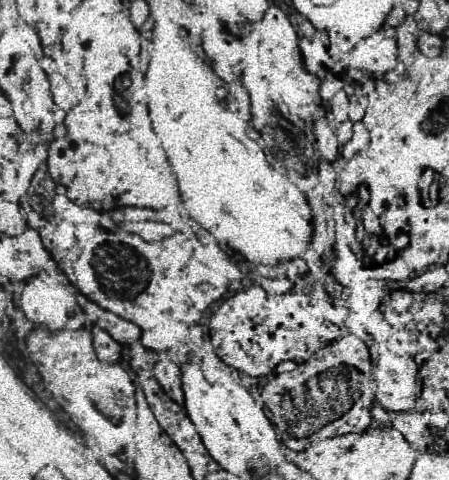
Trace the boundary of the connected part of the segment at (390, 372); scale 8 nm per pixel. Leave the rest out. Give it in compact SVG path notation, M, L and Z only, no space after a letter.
M396 353L380 355L374 365L374 379L374 397L386 411L414 411L422 384L418 381L418 367L413 359Z

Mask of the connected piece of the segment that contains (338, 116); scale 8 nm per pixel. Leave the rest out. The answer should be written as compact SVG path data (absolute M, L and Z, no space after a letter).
M339 90L336 95L332 97L330 105L332 105L332 117L334 117L338 123L348 119L348 97L346 97L344 90Z

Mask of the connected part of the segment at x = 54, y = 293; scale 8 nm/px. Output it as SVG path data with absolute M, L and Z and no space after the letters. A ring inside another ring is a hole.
M48 271L30 277L22 295L22 307L28 319L50 329L76 331L86 323L86 313L70 289Z

